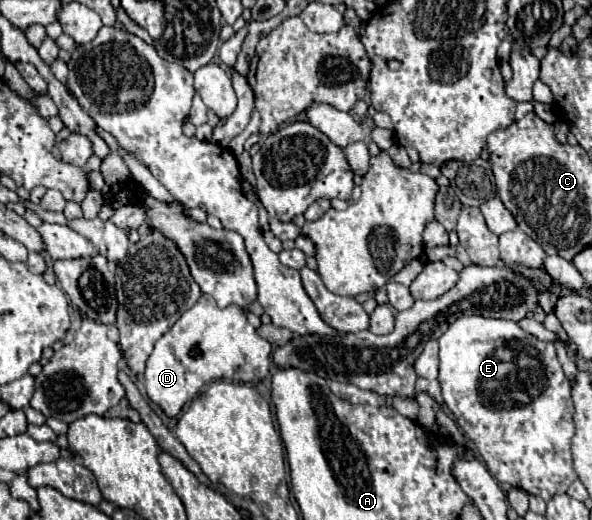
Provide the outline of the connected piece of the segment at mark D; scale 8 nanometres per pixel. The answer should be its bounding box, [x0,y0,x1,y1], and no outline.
[144,294,272,416]

